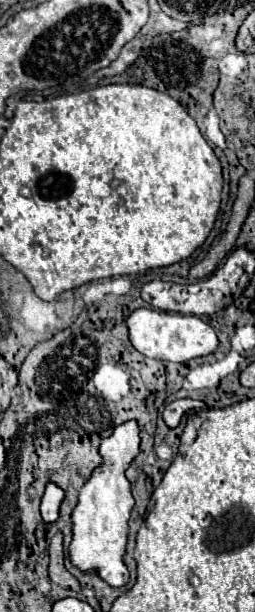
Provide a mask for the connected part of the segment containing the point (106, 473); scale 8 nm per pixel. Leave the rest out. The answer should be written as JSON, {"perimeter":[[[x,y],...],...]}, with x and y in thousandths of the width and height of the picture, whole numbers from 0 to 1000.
{"perimeter":[[[494,688],[463,694],[447,708],[408,717],[384,730],[400,747],[400,763],[361,773],[361,779],[322,796],[306,825],[282,838],[290,877],[275,887],[275,913],[322,933],[369,930],[431,959],[486,959],[502,953],[502,930],[478,917],[502,884],[502,845],[525,828],[510,806],[510,789],[486,776],[494,763],[549,737],[549,704],[533,688]]]}

